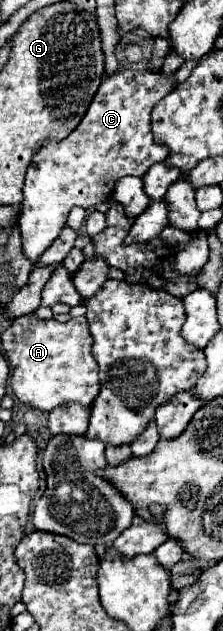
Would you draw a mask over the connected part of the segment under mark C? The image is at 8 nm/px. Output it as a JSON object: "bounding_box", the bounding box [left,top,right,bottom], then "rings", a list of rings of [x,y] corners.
{"bounding_box":[18,69,176,263],"rings":[[[150,69],[118,71],[112,77],[106,77],[102,81],[92,105],[88,107],[88,113],[84,115],[84,121],[64,141],[46,141],[36,151],[26,173],[24,201],[20,203],[20,217],[18,217],[24,253],[32,263],[36,263],[36,259],[52,245],[52,241],[56,241],[56,237],[66,225],[66,219],[72,207],[90,209],[90,207],[96,207],[98,203],[104,203],[112,195],[114,183],[120,177],[126,177],[126,175],[144,177],[144,173],[148,173],[148,169],[154,163],[164,161],[168,157],[168,149],[164,149],[164,145],[158,145],[152,137],[150,111],[174,87],[176,87],[174,75],[160,75],[160,71],[150,71]]]}

